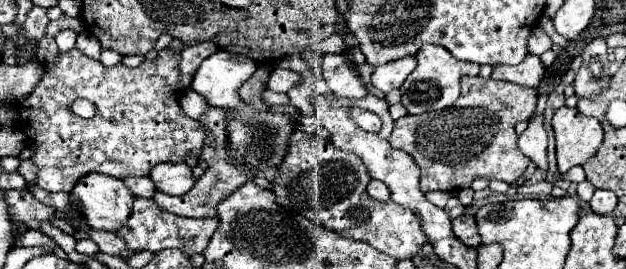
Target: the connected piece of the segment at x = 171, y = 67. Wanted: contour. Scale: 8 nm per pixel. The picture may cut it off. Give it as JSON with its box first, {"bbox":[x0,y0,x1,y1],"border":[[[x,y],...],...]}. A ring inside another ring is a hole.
{"bbox":[16,49,204,193],"border":[[[72,49],[70,53],[62,53],[58,57],[58,61],[50,67],[44,69],[44,75],[42,75],[42,81],[40,85],[32,91],[30,97],[26,97],[24,101],[20,101],[16,105],[16,111],[18,111],[18,129],[24,131],[24,135],[28,137],[30,141],[30,147],[36,149],[36,155],[32,157],[34,163],[38,165],[38,179],[36,179],[36,185],[46,189],[46,191],[64,191],[64,193],[70,193],[72,187],[86,175],[90,173],[102,173],[102,175],[112,175],[112,177],[118,177],[118,179],[124,179],[124,177],[142,177],[142,175],[150,175],[152,167],[158,165],[158,163],[178,163],[178,161],[186,161],[188,153],[196,153],[200,155],[200,149],[204,147],[204,129],[198,125],[198,121],[192,121],[190,117],[186,117],[178,105],[178,99],[180,99],[180,73],[178,73],[178,63],[180,63],[180,53],[174,53],[170,49],[162,49],[158,53],[158,57],[154,61],[144,61],[140,67],[136,69],[130,69],[126,67],[124,63],[118,63],[114,67],[104,67],[100,61],[94,61],[94,59],[88,59],[84,53],[80,53],[78,49]],[[74,99],[90,99],[94,105],[96,105],[96,115],[92,119],[82,119],[82,117],[76,117],[72,111],[70,111],[70,103]]]}

